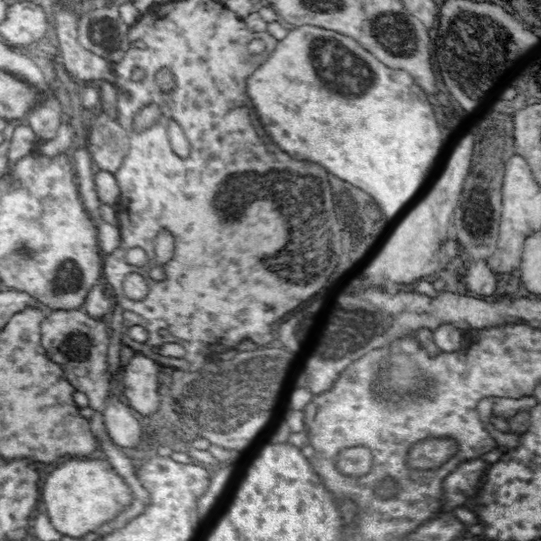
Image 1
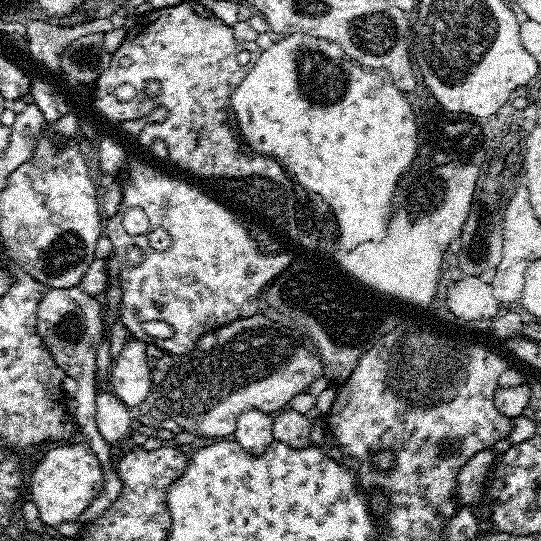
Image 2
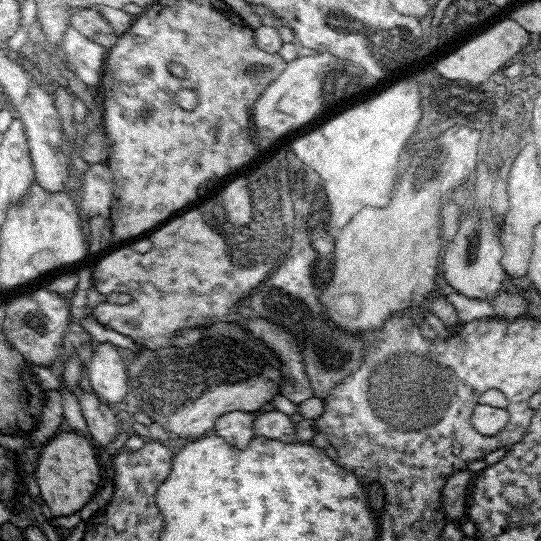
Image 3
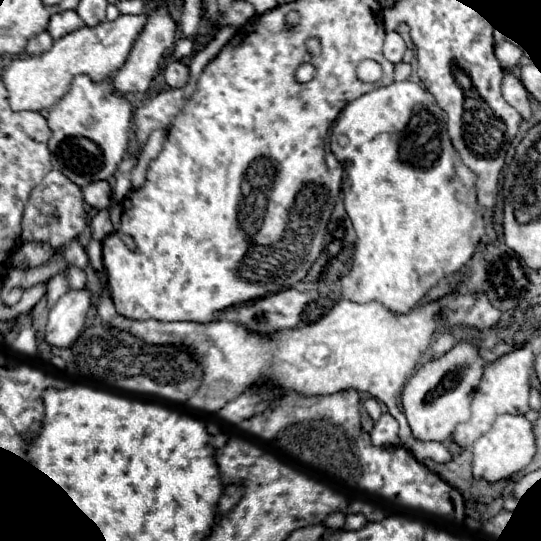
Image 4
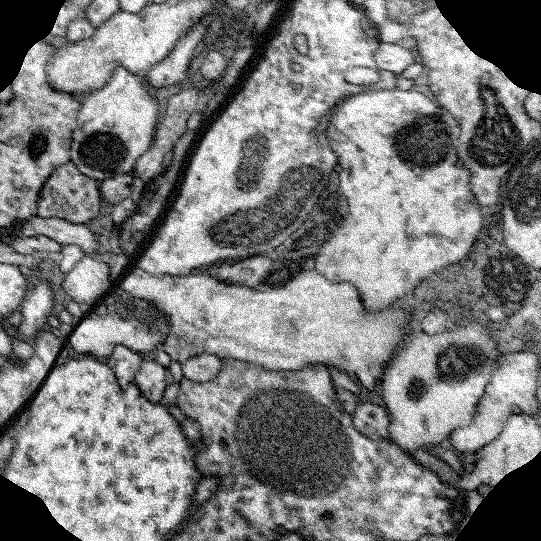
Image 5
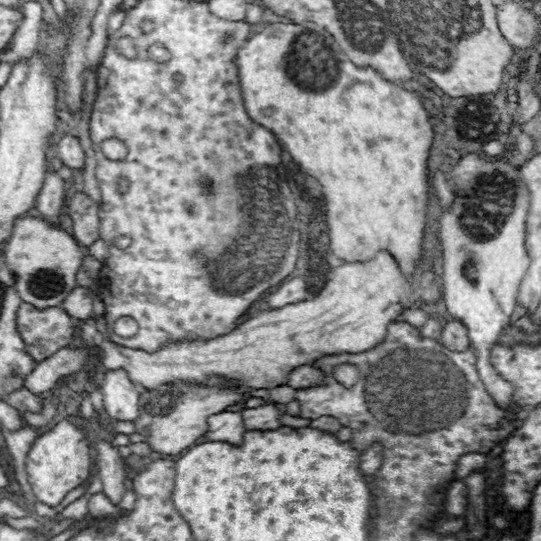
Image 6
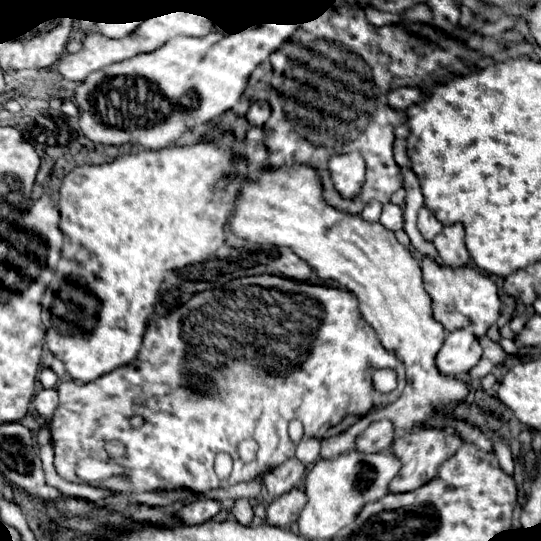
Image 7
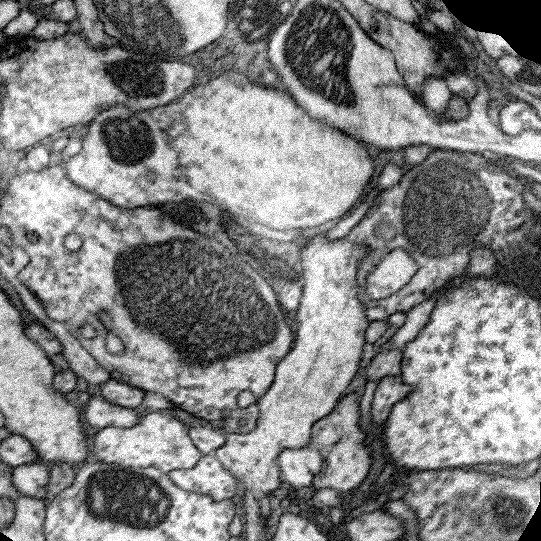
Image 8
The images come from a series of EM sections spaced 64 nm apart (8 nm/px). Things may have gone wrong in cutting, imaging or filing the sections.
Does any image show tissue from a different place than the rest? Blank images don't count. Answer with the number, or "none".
none

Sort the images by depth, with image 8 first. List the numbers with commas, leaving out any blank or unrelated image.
8, 7, 6, 5, 4, 3, 2, 1

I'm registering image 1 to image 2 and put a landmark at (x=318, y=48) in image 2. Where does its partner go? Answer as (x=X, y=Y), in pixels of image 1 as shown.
(x=333, y=43)

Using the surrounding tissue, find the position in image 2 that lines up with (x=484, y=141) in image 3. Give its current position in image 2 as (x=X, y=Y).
(x=479, y=182)

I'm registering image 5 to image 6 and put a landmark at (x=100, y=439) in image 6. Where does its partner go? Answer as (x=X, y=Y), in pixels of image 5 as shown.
(x=39, y=297)

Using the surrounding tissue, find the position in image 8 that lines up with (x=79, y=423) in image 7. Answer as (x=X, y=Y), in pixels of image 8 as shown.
(x=35, y=197)

